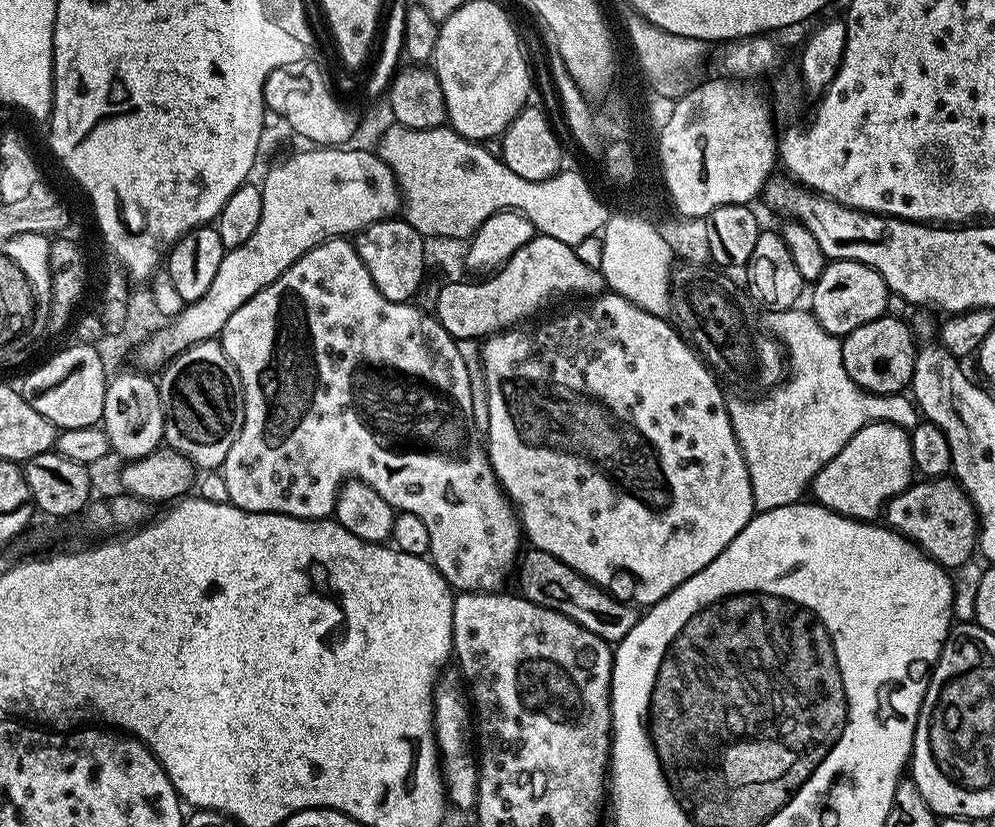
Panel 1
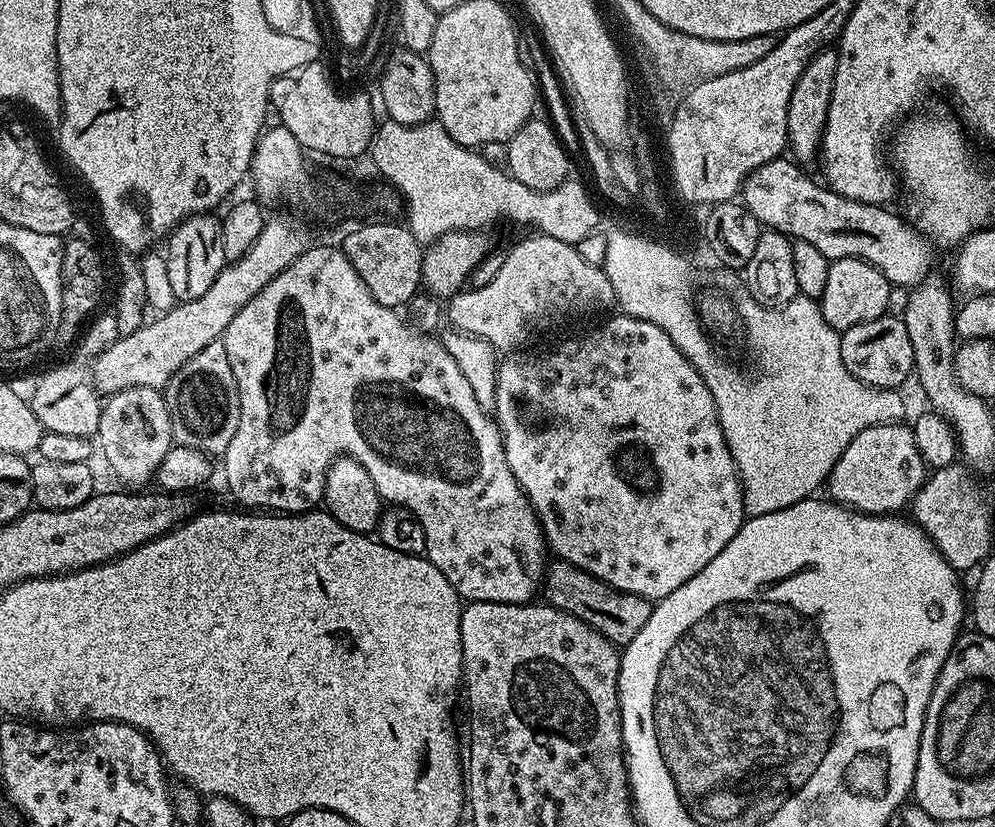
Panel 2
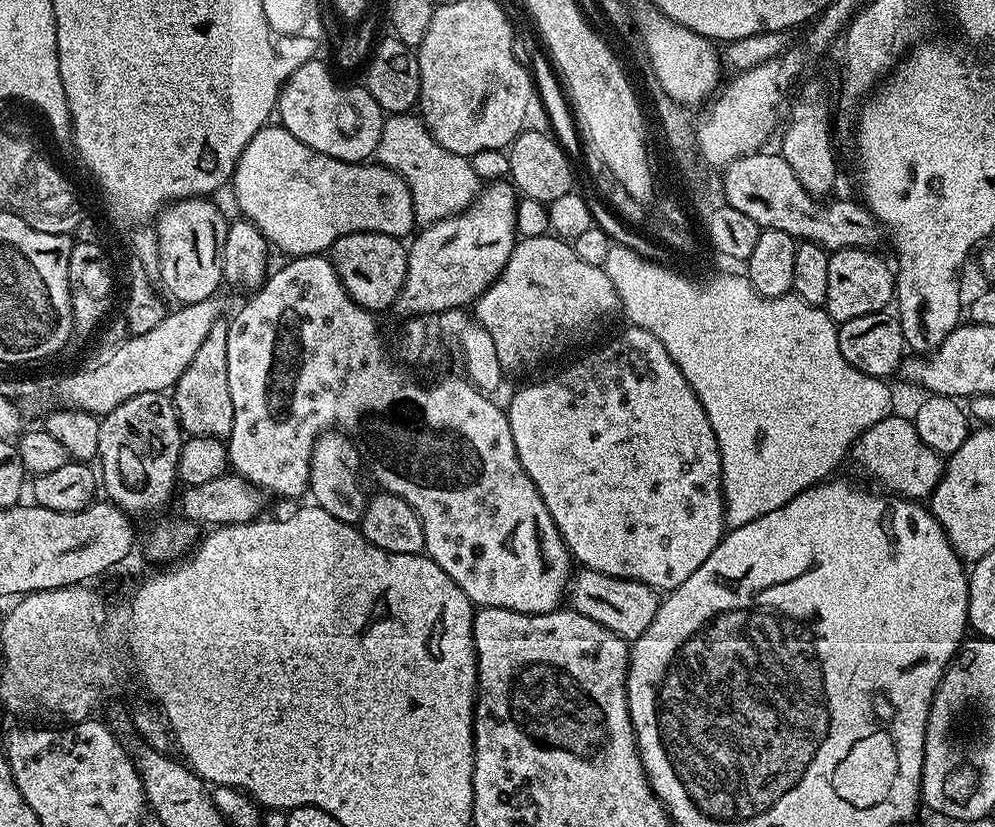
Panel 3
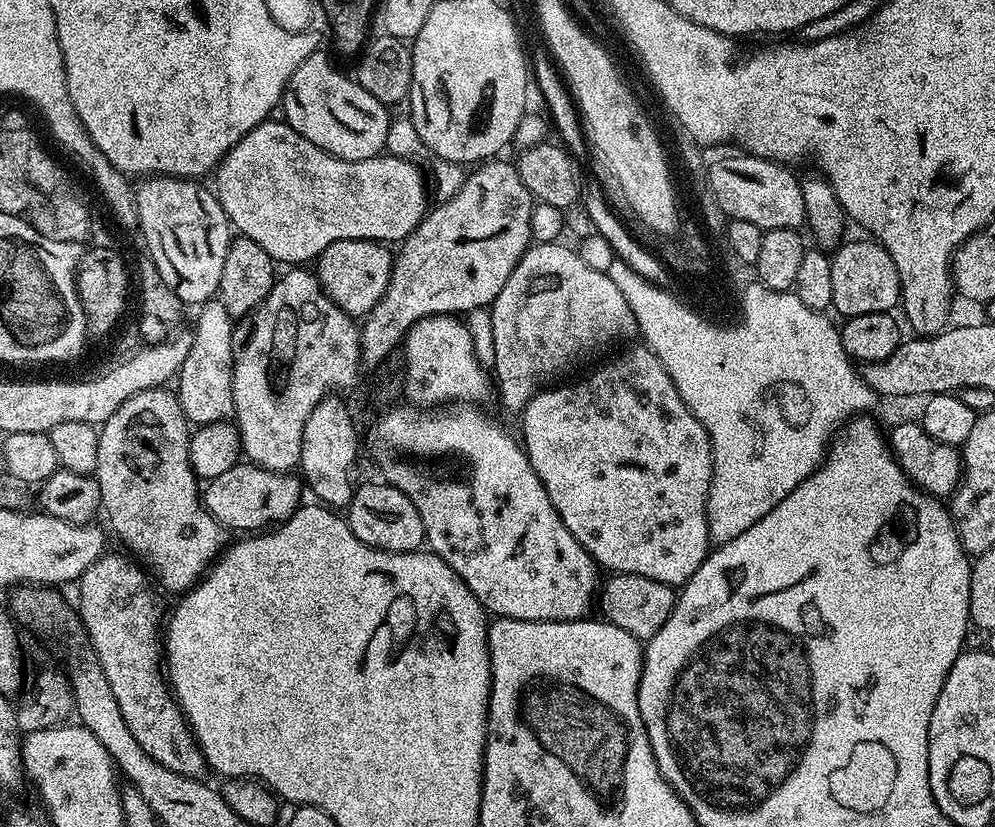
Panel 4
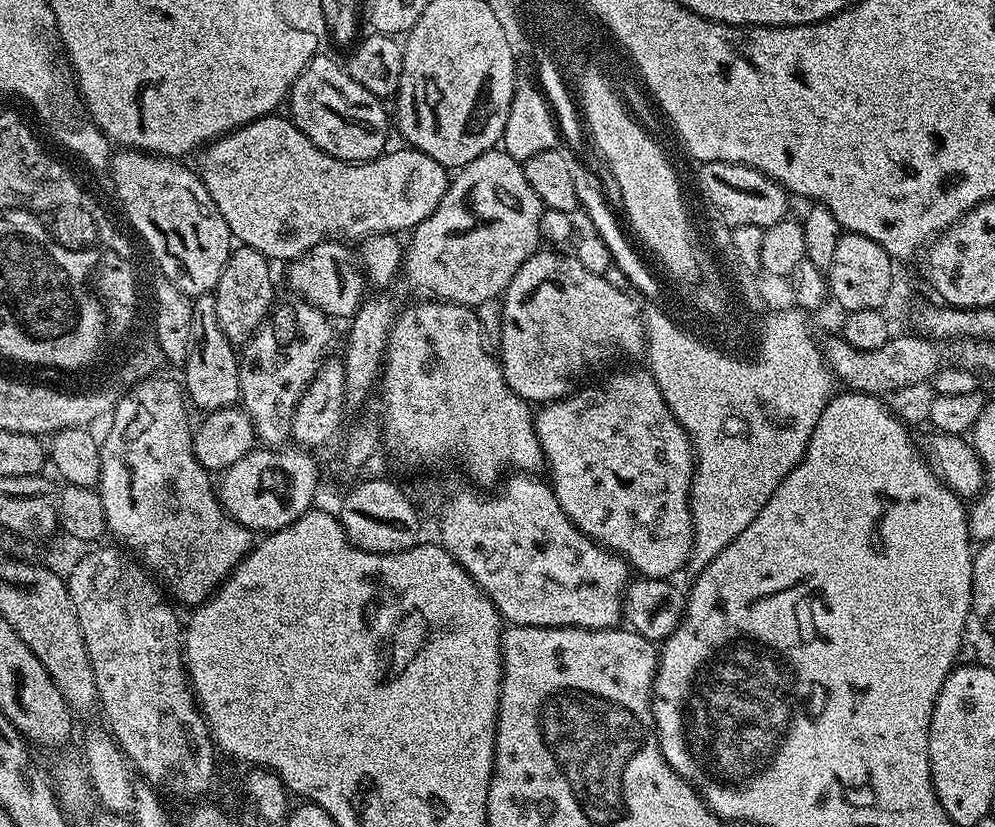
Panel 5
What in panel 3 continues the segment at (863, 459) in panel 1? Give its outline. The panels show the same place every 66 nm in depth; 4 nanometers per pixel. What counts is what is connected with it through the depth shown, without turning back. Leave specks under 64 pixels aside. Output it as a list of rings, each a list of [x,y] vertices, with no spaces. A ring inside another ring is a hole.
[[[899,414],[882,418],[882,422],[878,422],[865,430],[859,440],[852,445],[850,456],[851,459],[856,459],[857,466],[866,475],[873,476],[881,484],[879,487],[885,493],[903,496],[905,500],[915,500],[917,502],[931,497],[932,491],[938,486],[941,474],[944,473],[946,463],[945,457],[941,456],[939,452],[930,450],[930,446],[926,446],[926,442],[922,442],[922,438],[918,438],[915,423],[909,417],[907,420],[906,417],[899,416]]]

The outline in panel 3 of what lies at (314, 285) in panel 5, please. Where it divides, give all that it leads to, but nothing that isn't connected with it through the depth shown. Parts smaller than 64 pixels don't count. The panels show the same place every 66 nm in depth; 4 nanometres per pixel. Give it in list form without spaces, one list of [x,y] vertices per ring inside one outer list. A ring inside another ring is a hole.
[[[377,232],[346,234],[332,244],[330,259],[342,286],[354,302],[373,314],[381,314],[395,305],[406,282],[408,265],[408,250],[401,237]]]

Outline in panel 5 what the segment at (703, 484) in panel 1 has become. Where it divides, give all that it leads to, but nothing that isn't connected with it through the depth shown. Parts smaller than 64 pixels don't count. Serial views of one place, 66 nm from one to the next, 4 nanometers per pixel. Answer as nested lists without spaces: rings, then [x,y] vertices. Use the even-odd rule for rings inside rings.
[[[647,367],[632,368],[629,372],[616,372],[613,376],[605,378],[601,384],[592,384],[589,388],[573,391],[564,397],[563,400],[554,400],[543,405],[541,412],[535,413],[536,433],[538,442],[544,451],[546,461],[546,472],[549,472],[552,492],[558,498],[558,506],[582,530],[582,534],[590,537],[595,544],[600,544],[611,552],[617,552],[628,561],[633,569],[636,568],[641,577],[649,580],[662,580],[675,577],[675,572],[680,567],[687,565],[692,559],[692,539],[694,530],[692,529],[692,476],[696,473],[696,453],[692,446],[692,439],[688,436],[688,431],[674,418],[666,398],[662,396],[662,390],[658,388],[658,382],[652,377],[651,371]]]

